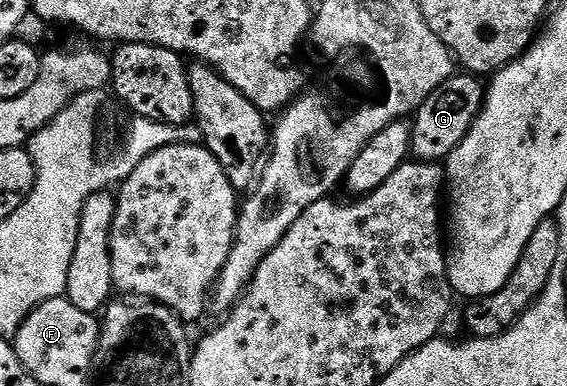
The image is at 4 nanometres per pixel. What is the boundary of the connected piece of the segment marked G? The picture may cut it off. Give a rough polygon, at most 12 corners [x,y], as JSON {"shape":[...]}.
{"shape":[[452,74],[415,111],[410,157],[442,163],[483,110],[485,86]]}

